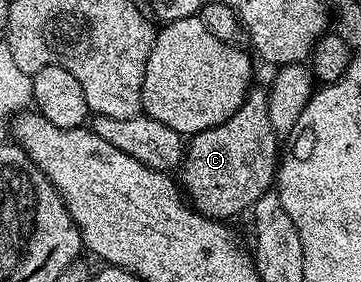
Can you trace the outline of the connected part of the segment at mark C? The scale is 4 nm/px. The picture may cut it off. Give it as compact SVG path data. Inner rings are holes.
M250 90L245 104L230 119L192 136L179 168L179 186L188 202L211 219L229 221L232 215L246 214L274 182L279 165L277 140L268 117L266 92Z

